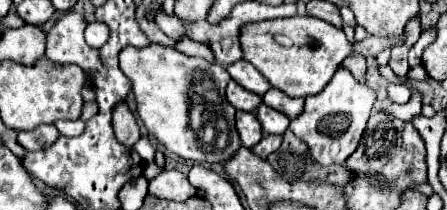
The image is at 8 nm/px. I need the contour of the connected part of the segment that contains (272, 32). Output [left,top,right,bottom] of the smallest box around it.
[240,17,404,97]

